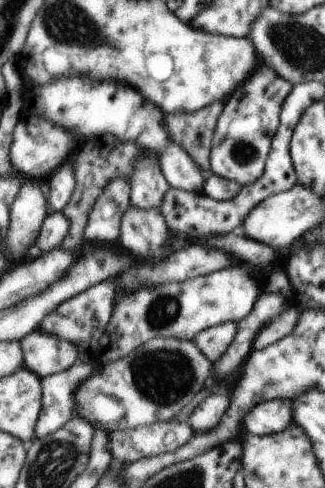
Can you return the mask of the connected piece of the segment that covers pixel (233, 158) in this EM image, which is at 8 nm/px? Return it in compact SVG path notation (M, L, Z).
M258 63L254 71L223 100L222 113L214 127L208 173L236 181L240 186L249 185L262 175L270 141L278 127L279 112L291 88L290 83L279 77L274 69Z

